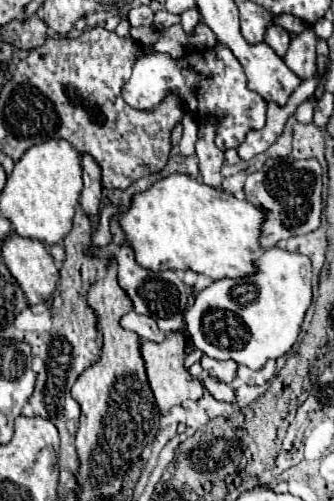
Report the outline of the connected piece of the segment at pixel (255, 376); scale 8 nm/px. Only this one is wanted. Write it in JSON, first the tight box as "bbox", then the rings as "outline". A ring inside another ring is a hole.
{"bbox":[238,359,276,385],"outline":[[[270,359],[262,369],[252,371],[248,367],[238,367],[238,377],[246,383],[246,385],[264,385],[272,375],[276,373],[276,361]]]}

